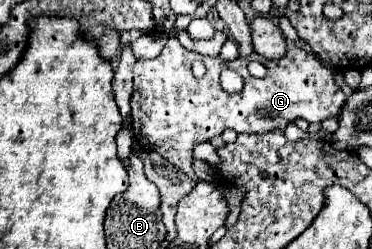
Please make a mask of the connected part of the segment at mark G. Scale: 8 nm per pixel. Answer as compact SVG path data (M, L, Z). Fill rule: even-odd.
M170 37L156 59L138 59L134 63L134 93L130 97L134 139L142 149L160 153L190 179L200 181L192 171L192 149L198 143L210 143L214 137L222 135L224 129L260 135L274 129L286 129L286 125L294 123L296 119L320 123L328 117L336 117L346 97L336 85L334 77L343 71L324 65L316 55L310 55L294 45L278 61L262 59L258 53L224 61L220 55L204 57L192 53L174 37ZM250 61L262 63L268 69L266 77L252 77L246 67ZM226 67L238 71L246 79L246 85L240 93L228 95L220 87L218 77Z

